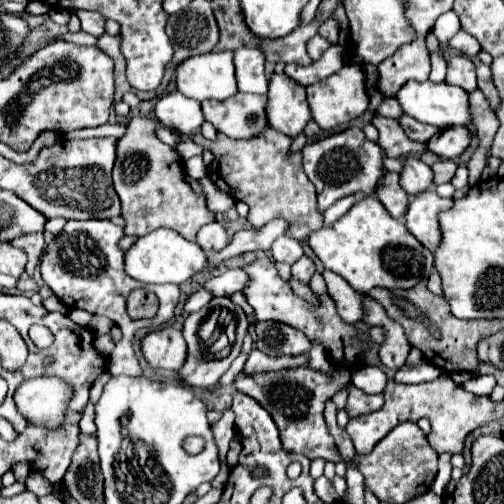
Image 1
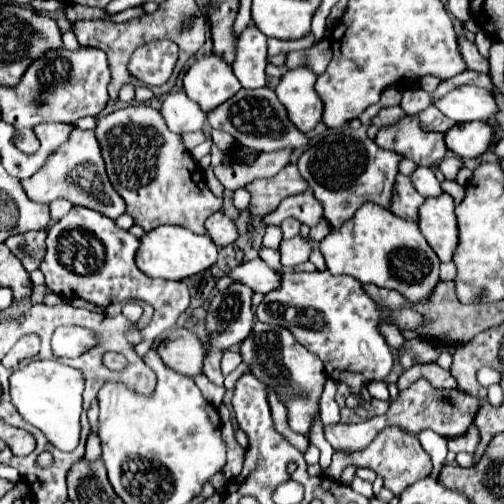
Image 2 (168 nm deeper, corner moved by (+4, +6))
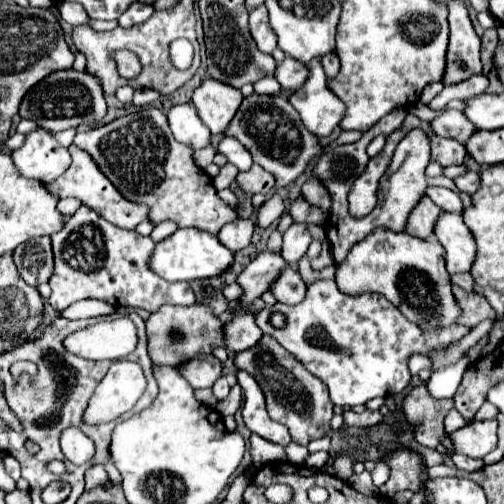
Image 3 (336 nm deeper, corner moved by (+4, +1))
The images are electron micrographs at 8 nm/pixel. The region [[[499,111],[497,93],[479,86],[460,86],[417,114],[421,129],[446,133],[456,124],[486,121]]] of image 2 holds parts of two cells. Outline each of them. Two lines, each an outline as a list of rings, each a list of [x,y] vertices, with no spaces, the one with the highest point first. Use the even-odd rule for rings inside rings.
[[[475,85],[457,87],[434,106],[456,124],[486,121],[499,111],[497,93]]]
[[[435,106],[424,109],[420,114],[417,114],[417,118],[420,121],[421,129],[429,132],[445,134],[456,125],[454,121],[449,120],[449,118],[444,116],[444,113],[441,113],[440,109],[437,109]]]

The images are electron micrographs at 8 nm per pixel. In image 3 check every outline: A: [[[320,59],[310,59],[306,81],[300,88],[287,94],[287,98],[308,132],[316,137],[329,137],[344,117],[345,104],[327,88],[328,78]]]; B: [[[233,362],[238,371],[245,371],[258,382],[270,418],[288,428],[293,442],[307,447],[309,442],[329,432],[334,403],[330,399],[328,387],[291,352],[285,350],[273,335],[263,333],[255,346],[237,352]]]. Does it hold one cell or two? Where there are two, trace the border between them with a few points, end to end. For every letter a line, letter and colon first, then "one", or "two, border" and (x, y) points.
A: one
B: one

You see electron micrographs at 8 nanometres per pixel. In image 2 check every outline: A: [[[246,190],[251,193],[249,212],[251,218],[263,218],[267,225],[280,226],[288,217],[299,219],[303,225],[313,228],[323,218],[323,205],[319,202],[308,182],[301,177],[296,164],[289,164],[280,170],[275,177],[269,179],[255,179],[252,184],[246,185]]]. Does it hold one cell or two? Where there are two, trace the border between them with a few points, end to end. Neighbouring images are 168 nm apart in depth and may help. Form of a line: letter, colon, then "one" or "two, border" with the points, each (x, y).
A: two, border (309, 188), (285, 197), (263, 218)

